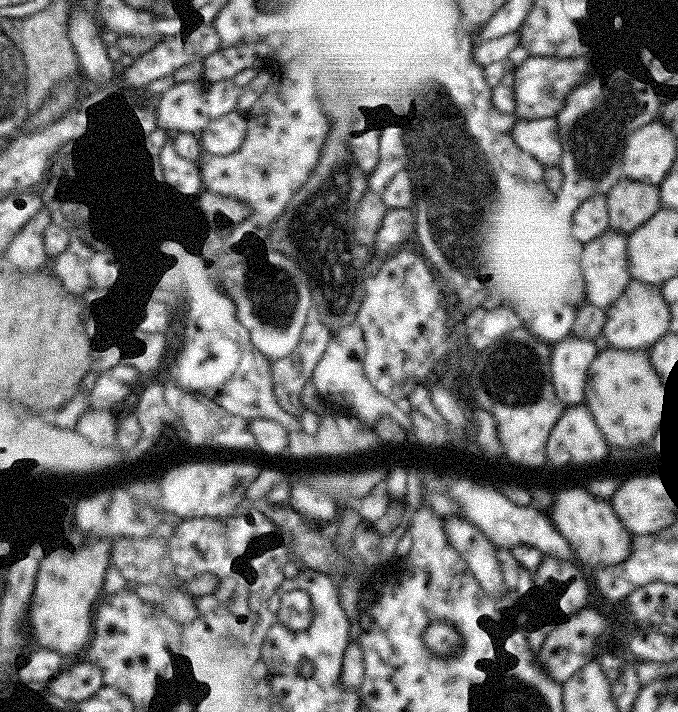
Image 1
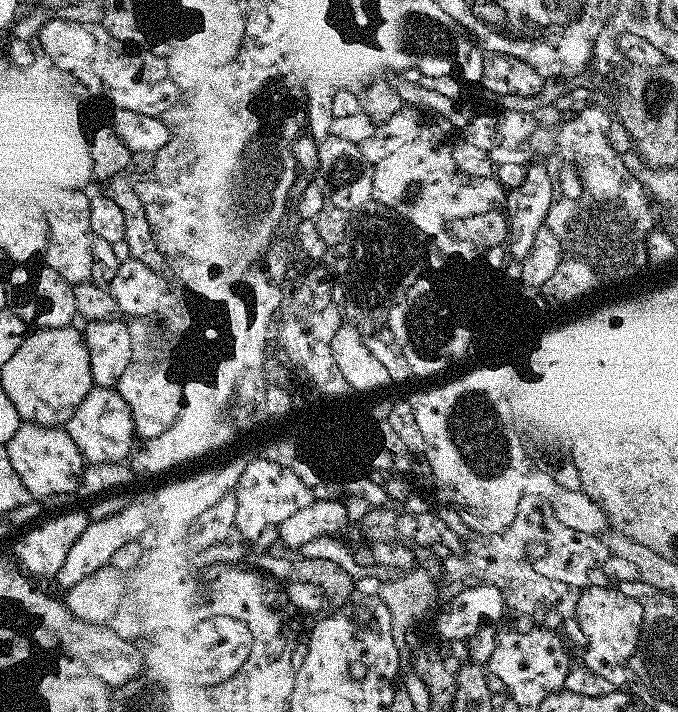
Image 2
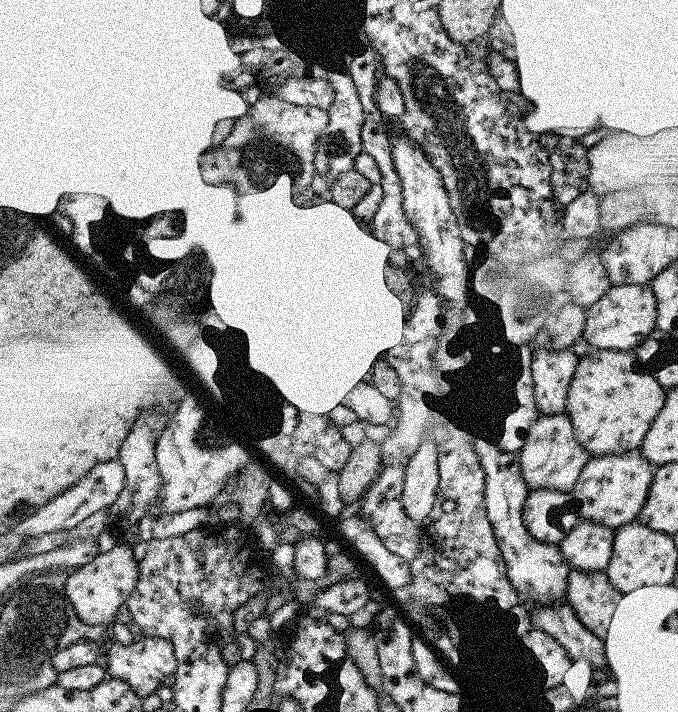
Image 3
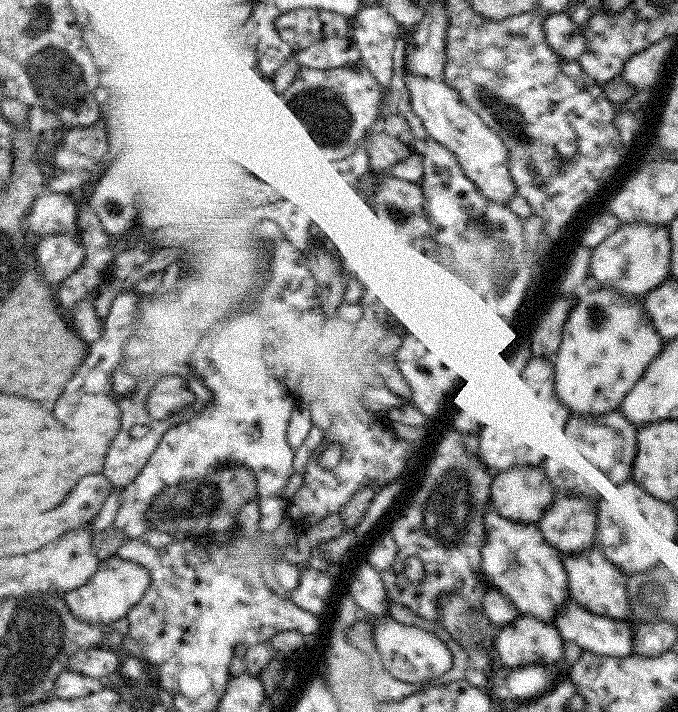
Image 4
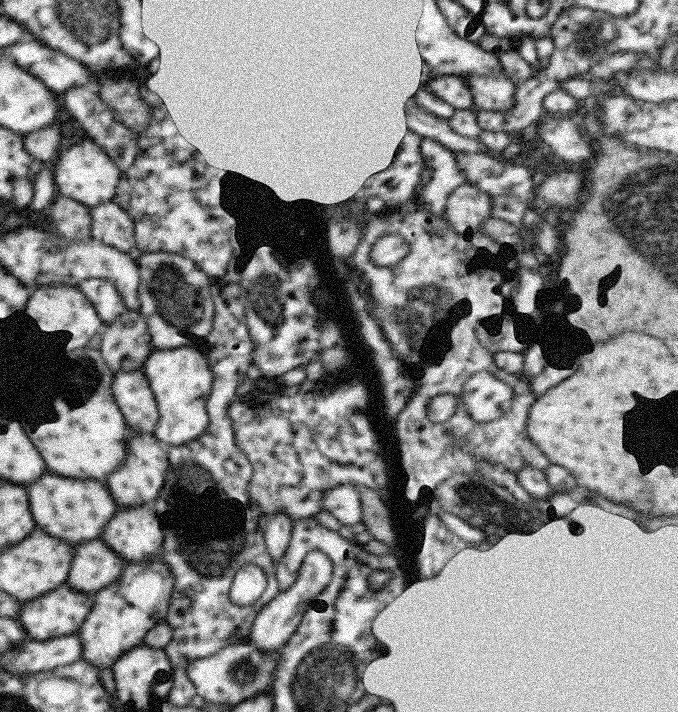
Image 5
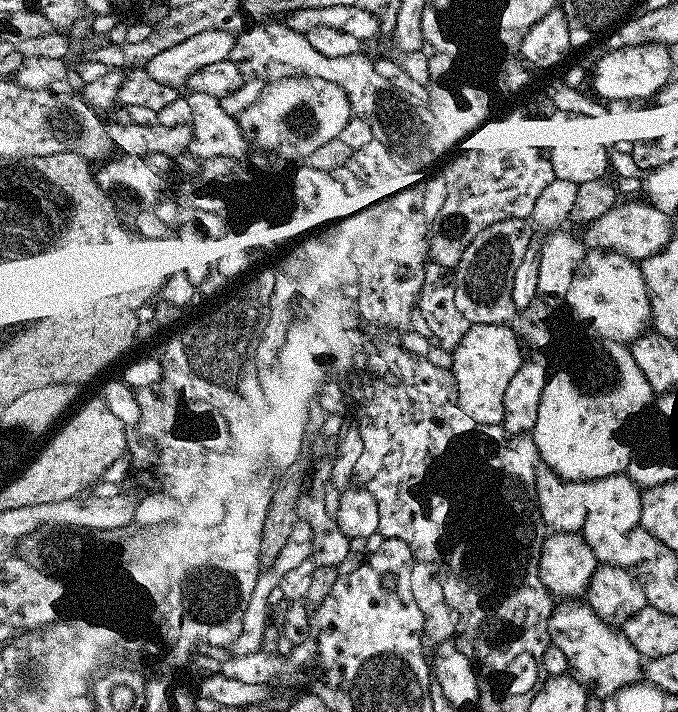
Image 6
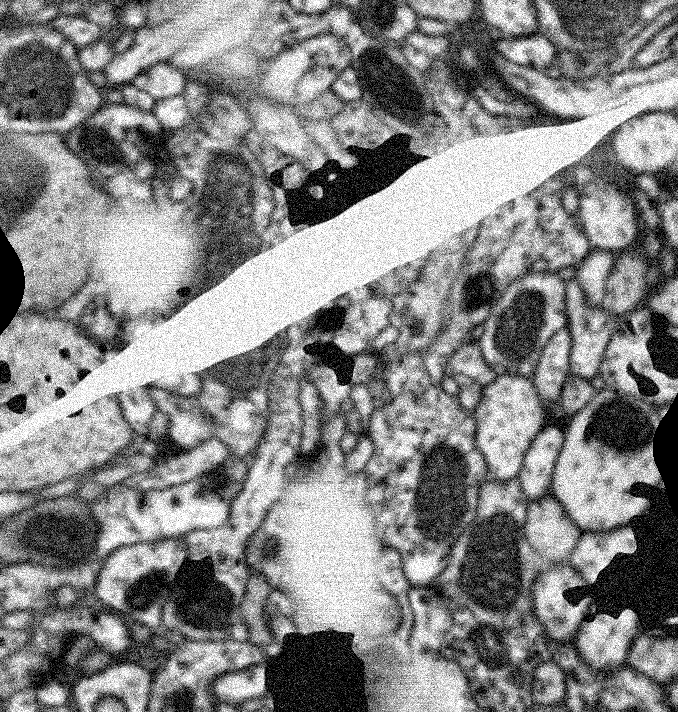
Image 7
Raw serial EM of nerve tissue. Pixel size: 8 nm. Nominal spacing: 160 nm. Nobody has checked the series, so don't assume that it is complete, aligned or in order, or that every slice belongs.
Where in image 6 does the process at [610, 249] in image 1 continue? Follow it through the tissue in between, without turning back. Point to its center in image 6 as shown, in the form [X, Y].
[559, 253]

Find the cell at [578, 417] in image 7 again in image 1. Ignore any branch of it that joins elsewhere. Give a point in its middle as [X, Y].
[624, 389]

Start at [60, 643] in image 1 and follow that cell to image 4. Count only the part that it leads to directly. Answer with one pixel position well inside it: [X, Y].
[120, 585]

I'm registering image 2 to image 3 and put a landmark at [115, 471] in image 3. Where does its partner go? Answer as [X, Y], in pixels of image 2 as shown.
[587, 499]

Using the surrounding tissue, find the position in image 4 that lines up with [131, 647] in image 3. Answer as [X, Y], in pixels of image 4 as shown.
[128, 662]

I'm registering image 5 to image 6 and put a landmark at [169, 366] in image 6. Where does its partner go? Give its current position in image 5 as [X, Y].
[479, 355]

